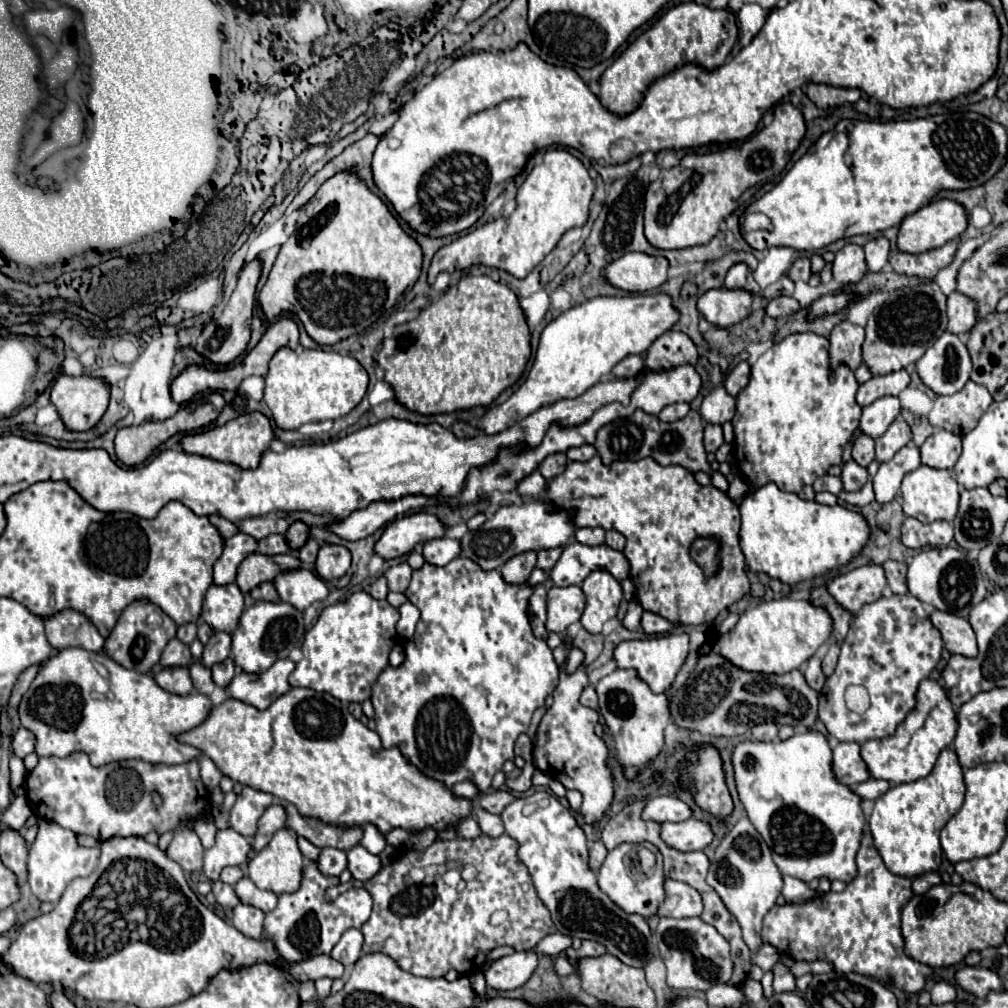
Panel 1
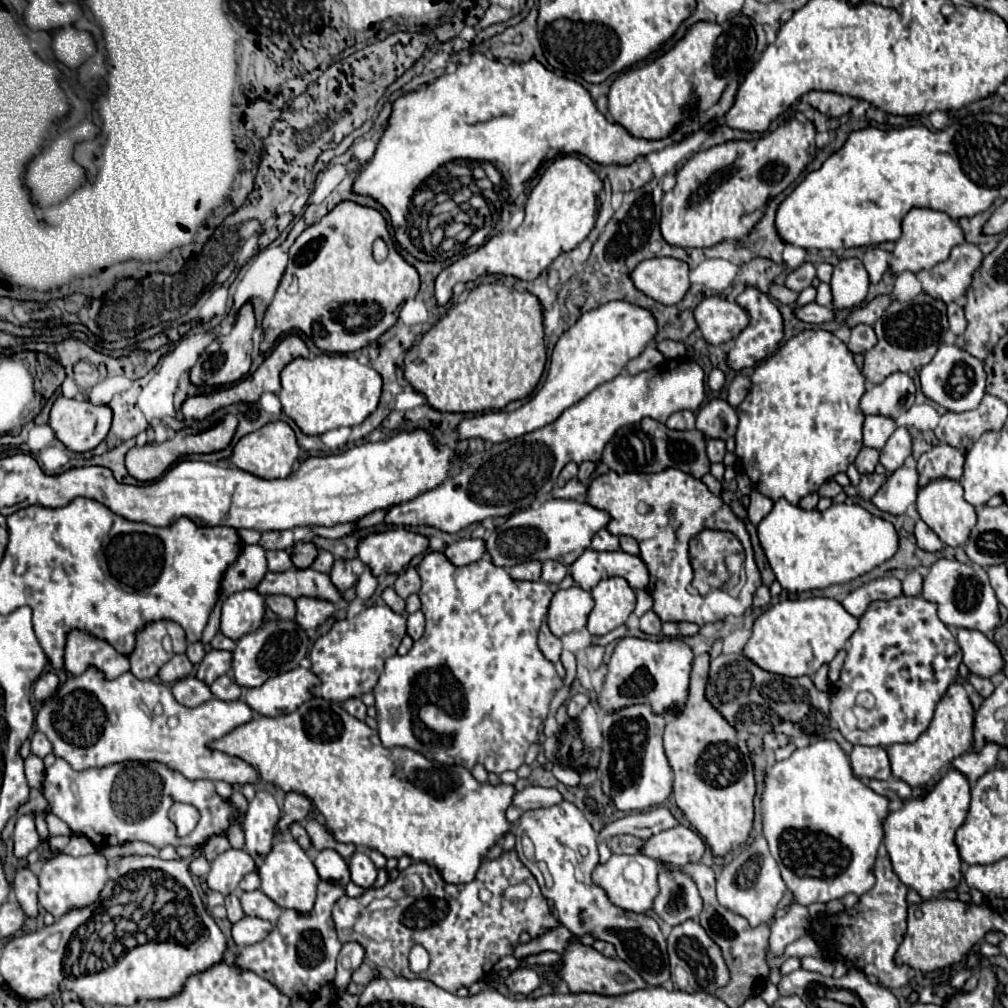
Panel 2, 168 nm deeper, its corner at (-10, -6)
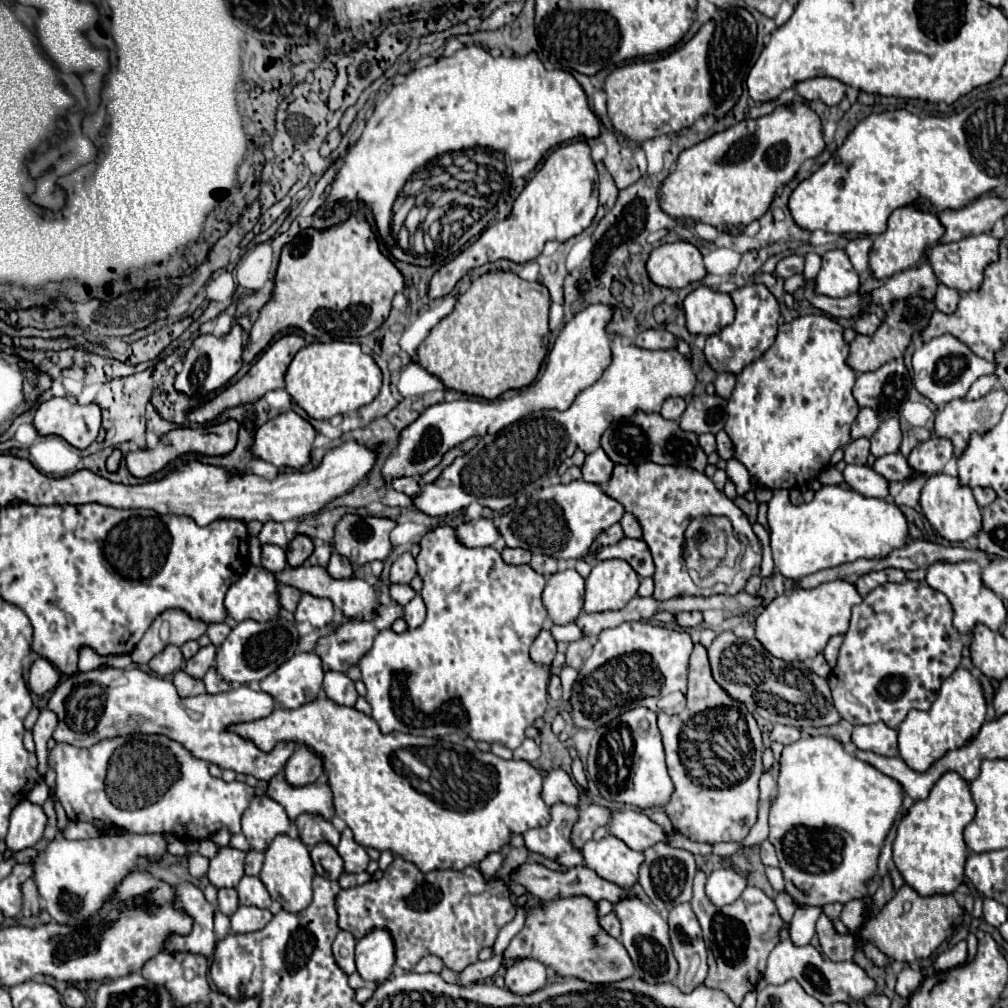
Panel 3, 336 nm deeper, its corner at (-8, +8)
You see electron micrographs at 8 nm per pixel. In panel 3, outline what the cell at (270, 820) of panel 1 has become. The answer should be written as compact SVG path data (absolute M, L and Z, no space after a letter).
M298 747L294 755L288 759L284 769L284 777L292 787L312 785L320 779L320 775L322 775L322 761L308 747Z

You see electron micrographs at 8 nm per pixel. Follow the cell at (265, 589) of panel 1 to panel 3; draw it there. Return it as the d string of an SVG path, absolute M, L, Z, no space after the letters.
M278 585L278 599L280 599L280 605L282 605L286 611L290 611L290 613L296 611L296 605L298 605L298 601L300 601L300 595L302 595L302 591L298 591L296 587Z

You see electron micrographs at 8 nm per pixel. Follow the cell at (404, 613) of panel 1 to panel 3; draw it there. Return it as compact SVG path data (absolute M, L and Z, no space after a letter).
M416 595L406 607L404 607L404 621L408 623L410 629L418 627L426 617L426 609L424 609L424 601L420 595Z

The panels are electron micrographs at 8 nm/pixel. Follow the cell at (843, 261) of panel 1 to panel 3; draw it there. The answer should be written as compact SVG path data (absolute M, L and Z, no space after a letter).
M832 249L822 255L822 269L816 275L816 293L828 297L848 297L858 293L860 281L844 249Z

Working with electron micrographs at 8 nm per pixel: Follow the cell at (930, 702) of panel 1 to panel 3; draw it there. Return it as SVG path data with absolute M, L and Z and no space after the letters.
M958 667L940 687L938 699L930 711L910 711L904 723L898 727L898 753L906 765L914 771L926 771L946 751L964 745L972 739L986 721L986 699L978 679L968 669Z

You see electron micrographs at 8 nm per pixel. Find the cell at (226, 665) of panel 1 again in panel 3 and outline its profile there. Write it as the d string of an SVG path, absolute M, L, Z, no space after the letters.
M214 667L206 673L204 685L206 685L206 691L208 691L208 693L222 693L222 691L228 691L228 689L232 687L228 681L224 681L224 679L216 673Z

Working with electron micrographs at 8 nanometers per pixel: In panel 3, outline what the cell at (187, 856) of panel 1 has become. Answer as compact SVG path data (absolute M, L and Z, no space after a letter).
M192 853L188 857L188 865L190 865L190 875L192 877L202 877L208 871L208 859L202 857L200 853Z

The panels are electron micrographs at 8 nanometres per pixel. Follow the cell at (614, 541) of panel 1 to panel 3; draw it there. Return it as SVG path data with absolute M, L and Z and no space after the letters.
M624 513L624 517L622 517L620 525L622 525L622 529L624 529L624 535L626 535L626 537L632 537L632 539L640 539L640 537L642 537L642 529L640 529L638 521L634 519L634 515Z

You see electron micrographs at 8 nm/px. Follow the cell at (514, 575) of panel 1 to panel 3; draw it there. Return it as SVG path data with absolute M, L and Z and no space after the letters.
M504 549L502 551L502 559L510 565L522 565L522 563L530 563L532 553L528 553L526 549Z

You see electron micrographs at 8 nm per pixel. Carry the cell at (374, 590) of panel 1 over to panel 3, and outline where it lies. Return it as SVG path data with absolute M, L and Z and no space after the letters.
M390 585L390 597L400 603L400 605L406 605L416 593L412 591L410 585Z

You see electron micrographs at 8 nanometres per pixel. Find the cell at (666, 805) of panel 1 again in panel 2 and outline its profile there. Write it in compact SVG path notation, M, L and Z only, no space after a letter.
M658 807L658 809L646 811L646 813L626 815L622 819L616 819L616 821L604 825L598 831L598 841L606 841L616 835L634 835L640 839L648 839L650 835L656 835L656 833L676 827L676 825L678 823L672 817L672 813L666 807Z

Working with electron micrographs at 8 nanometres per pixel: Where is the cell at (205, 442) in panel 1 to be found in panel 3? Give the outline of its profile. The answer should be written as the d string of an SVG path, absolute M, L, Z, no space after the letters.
M286 411L286 413L276 415L274 419L266 421L262 427L256 429L254 439L252 439L252 453L258 459L264 459L276 467L300 469L310 461L310 449L312 449L314 437L316 437L316 431L308 421L304 421L294 411Z

